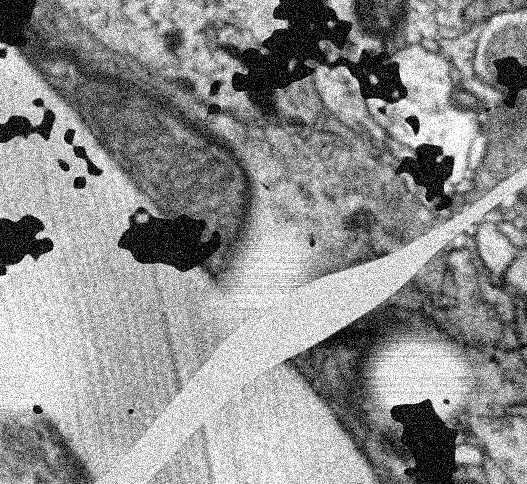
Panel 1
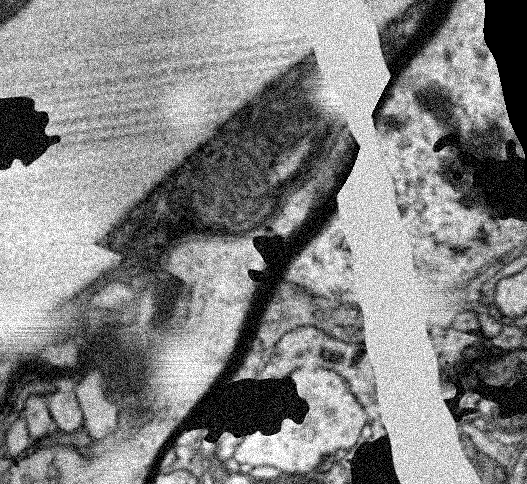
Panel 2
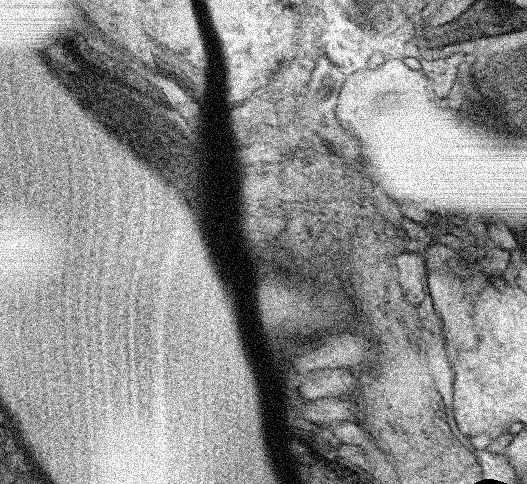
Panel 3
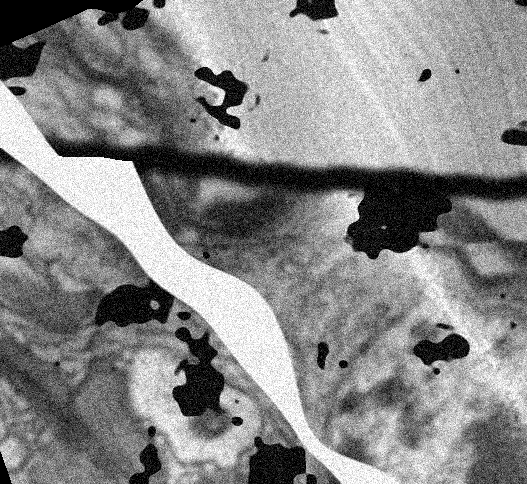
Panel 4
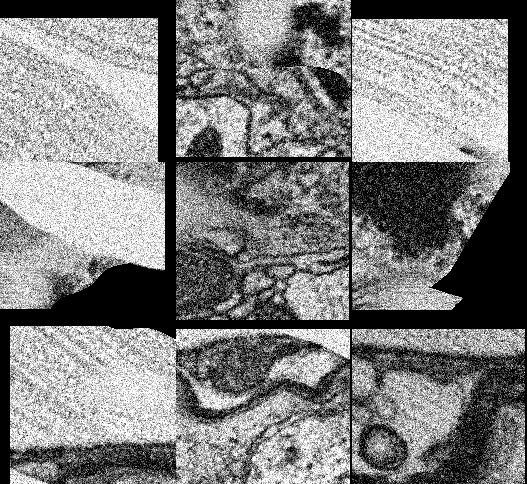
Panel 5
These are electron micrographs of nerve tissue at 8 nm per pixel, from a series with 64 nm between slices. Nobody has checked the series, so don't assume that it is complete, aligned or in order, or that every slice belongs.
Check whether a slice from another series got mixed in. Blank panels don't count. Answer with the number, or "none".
none

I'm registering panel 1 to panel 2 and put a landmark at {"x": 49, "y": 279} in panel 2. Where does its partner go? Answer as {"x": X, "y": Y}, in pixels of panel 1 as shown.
{"x": 315, "y": 428}

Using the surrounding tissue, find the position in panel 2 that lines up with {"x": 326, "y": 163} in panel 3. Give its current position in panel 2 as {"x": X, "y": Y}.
{"x": 251, "y": 364}

